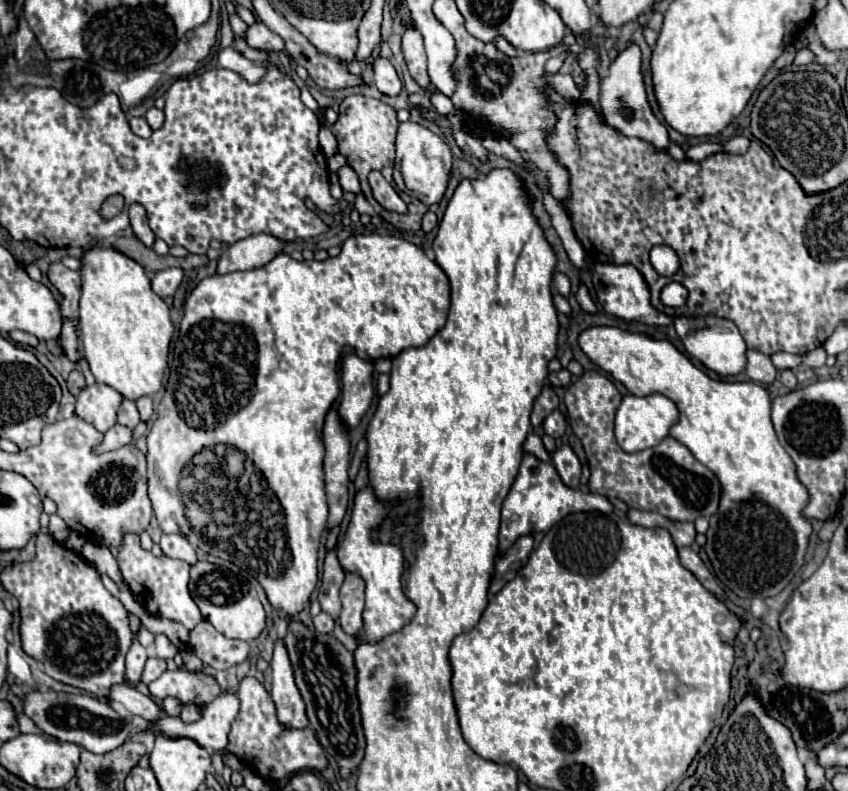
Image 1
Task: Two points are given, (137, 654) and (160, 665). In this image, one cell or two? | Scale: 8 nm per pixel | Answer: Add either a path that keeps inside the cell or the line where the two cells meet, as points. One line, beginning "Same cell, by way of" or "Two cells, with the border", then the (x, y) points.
Two cells, with the border (141, 681), (142, 672), (144, 671), (144, 666), (146, 665), (146, 660), (150, 657), (151, 654)

